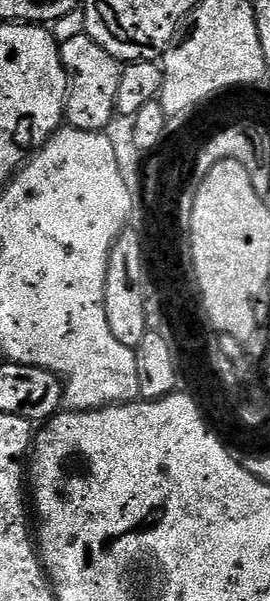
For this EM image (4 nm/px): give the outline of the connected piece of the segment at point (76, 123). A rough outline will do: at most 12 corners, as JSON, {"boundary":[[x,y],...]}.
{"boundary":[[84,33],[60,44],[75,131],[117,115],[121,60]]}

